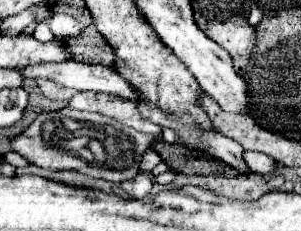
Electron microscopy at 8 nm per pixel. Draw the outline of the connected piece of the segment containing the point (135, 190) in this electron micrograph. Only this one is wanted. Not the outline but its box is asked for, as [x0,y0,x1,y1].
[120,173,152,199]

